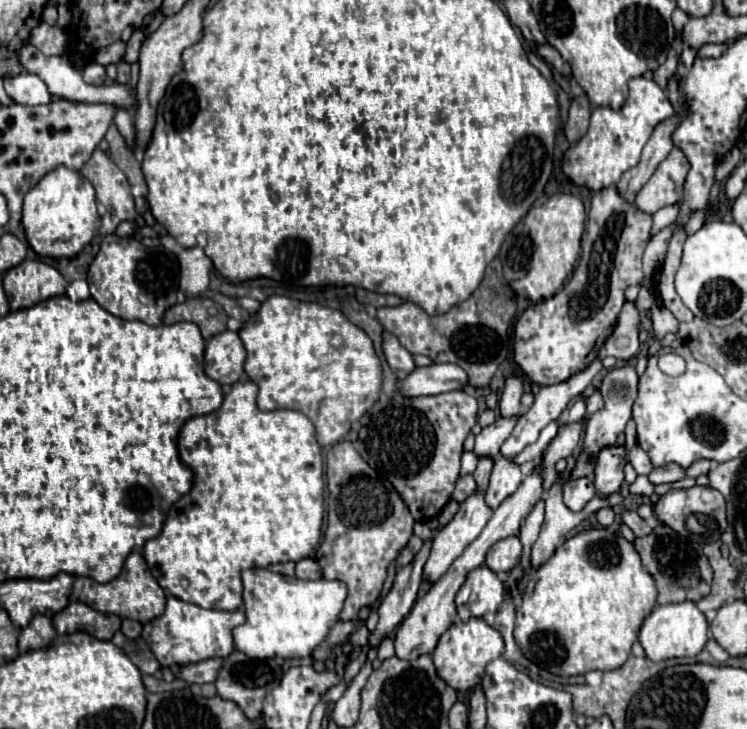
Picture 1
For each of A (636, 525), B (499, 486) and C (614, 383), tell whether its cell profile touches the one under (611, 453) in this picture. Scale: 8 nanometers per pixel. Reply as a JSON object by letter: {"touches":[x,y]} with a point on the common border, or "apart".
{"A":"apart","B":"apart","C":{"touches":[597,457]}}

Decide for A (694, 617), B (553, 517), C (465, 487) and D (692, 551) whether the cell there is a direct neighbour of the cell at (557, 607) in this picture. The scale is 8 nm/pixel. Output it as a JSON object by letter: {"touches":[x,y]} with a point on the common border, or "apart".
{"A":{"touches":[644,620]},"B":{"touches":[552,554]},"C":"apart","D":{"touches":[647,570]}}

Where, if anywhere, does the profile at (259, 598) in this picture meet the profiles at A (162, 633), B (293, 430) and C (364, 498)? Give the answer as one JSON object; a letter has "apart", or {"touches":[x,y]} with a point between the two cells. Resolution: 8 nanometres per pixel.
{"A":{"touches":[238,625]},"B":{"touches":[242,580]},"C":{"touches":[347,592]}}

